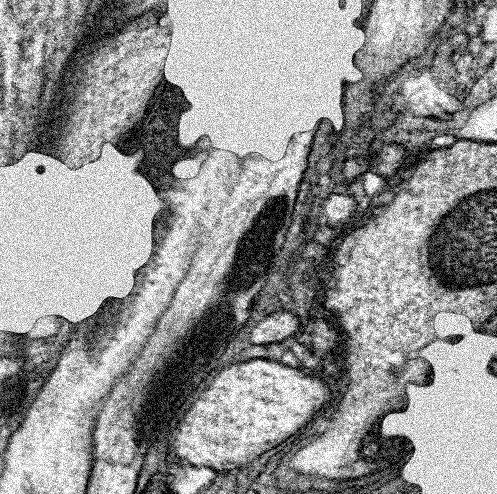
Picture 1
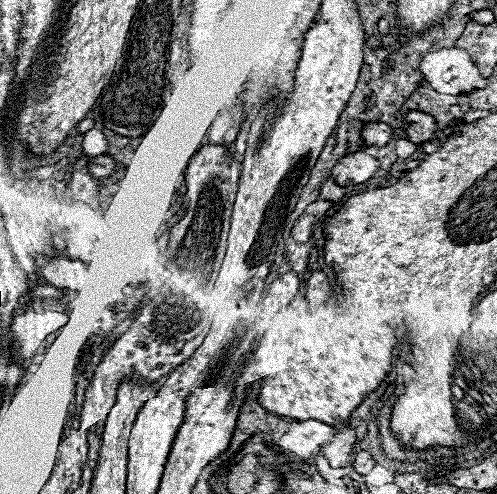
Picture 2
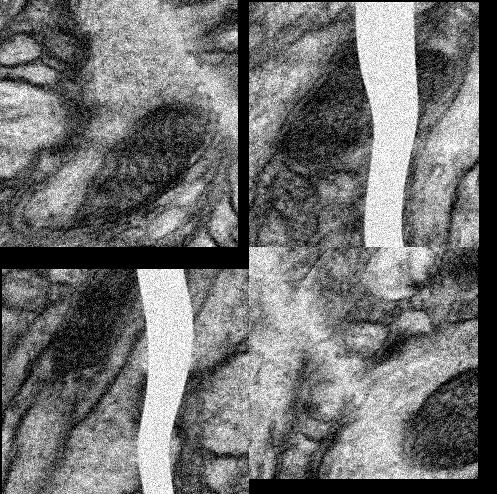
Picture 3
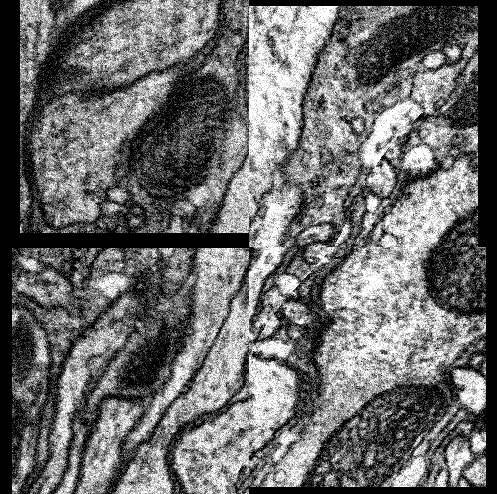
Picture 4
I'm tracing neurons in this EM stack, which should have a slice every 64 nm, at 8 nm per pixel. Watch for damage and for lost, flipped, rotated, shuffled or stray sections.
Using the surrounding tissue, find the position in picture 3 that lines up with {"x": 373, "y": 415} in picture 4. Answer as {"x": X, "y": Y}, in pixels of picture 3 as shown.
{"x": 136, "y": 137}

